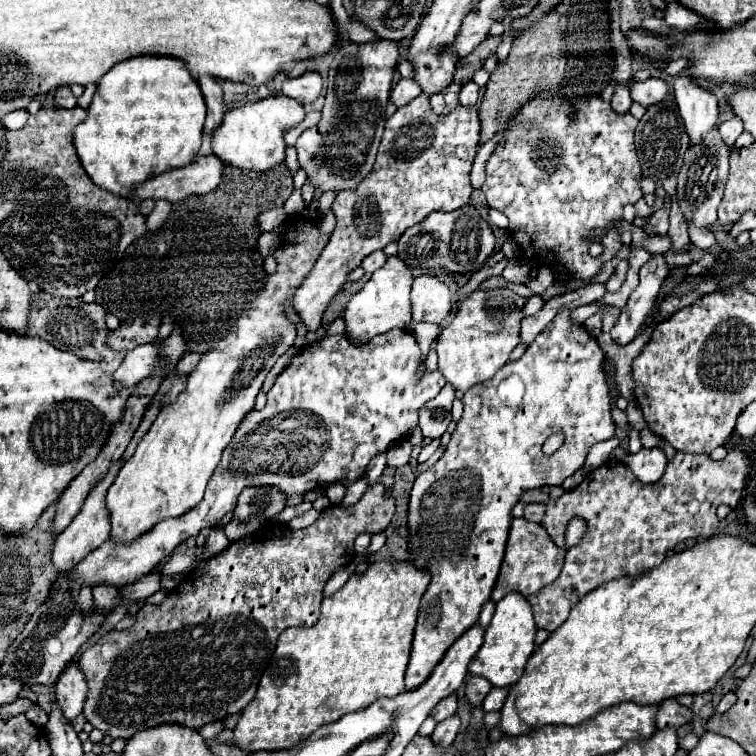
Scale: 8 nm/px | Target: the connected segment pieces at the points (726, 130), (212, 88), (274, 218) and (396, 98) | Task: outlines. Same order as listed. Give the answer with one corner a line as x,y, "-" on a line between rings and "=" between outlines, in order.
732,117
732,119
724,121
724,123
720,123
718,131
720,131
722,141
724,141
726,145
730,145
730,147
732,147
732,145
734,145
734,141
736,141
736,137
744,131
744,123
742,123
742,119
740,119
740,117
=
198,75
198,83
200,83
200,89
204,93
206,107
208,107
208,117
206,117
206,123
204,123
204,133
212,135
220,127
220,121
224,119
224,111
226,111
222,87
210,75
=
273,208
262,212
260,215
260,233
272,231
287,219
283,208
=
400,79
396,83
396,87
392,89
390,93
390,101
396,105
396,107
402,107
402,105
408,105
414,97
418,97
422,91
420,87
416,85
416,81
412,79

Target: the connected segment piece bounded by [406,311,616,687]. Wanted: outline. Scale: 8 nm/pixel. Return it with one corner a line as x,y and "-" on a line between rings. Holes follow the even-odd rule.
560,311
518,361
506,363
490,383
480,383
464,393
464,413
444,455
426,473
416,477
408,503
408,561
428,571
432,579
420,599
418,623
406,669
406,687
424,683
448,647
478,621
484,603
490,601
514,519
512,507
522,499
522,493
544,485
562,485
566,477
574,475
584,465
588,449
594,443
614,437
616,425
610,415
610,393
602,363
604,353
598,341
584,325
570,321
568,311
-
554,433
562,433
564,443
554,455
544,455
542,445

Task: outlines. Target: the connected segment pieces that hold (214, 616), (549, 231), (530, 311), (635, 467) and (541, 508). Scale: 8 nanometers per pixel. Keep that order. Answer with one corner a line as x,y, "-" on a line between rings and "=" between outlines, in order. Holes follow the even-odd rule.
374,483
356,505
332,505
310,527
264,527
234,541
220,555
202,561
160,605
144,605
132,629
112,629
80,655
78,665
88,683
84,717
112,739
130,739
142,729
160,725
198,729
242,711
256,693
258,679
274,653
278,635
286,627
312,625
318,619
326,581
338,567
348,567
356,559
354,539
360,533
384,531
392,515
394,499
384,499
384,485
=
550,93
526,103
510,127
498,133
502,135
502,141
486,163
482,193
492,209
498,209
508,217
512,239
518,241
520,251
530,263
538,265
544,259
552,267
562,265
576,281
590,283
600,273
602,265
614,259
622,247
622,231
618,229
618,223
622,221
624,205
636,203
642,197
638,185
640,163
634,145
634,129
638,121
630,113
612,111
610,103
600,97
576,103
578,119
574,123
570,121
570,107
568,101
552,97
-
586,233
594,233
596,237
586,239
-
594,241
604,247
604,253
598,257
588,253
588,247
=
532,295
532,299
528,299
526,305
524,305
524,309
522,309
522,317
536,315
542,307
544,307
544,299
540,295
=
642,447
638,453
628,453
628,457
624,459
624,465
642,483
656,483
664,475
666,463
668,459
660,447
652,447
652,449
=
528,503
524,507
524,519
534,521
534,523
540,523
544,519
544,511
546,511
546,505
544,503

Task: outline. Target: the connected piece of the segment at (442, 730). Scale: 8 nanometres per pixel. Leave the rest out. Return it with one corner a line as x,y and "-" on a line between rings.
452,715
444,721
440,721
432,733
432,741
436,745
442,745
442,747
448,747
452,745
454,737
458,735
458,729
460,729
460,717
458,715

